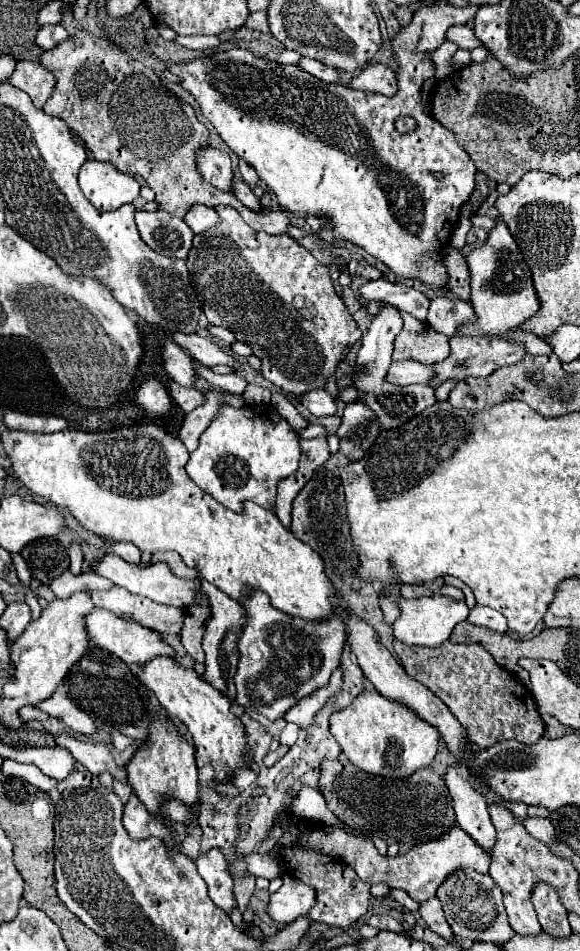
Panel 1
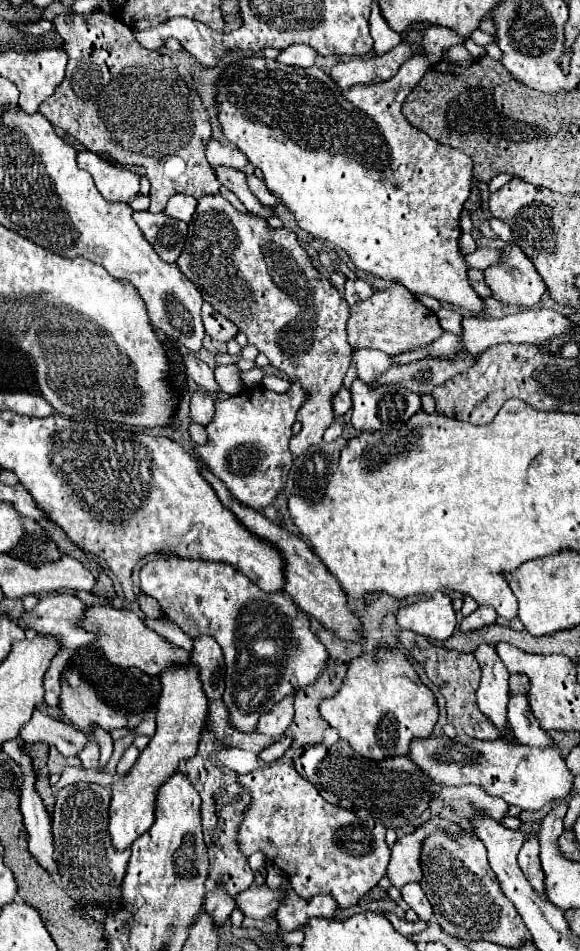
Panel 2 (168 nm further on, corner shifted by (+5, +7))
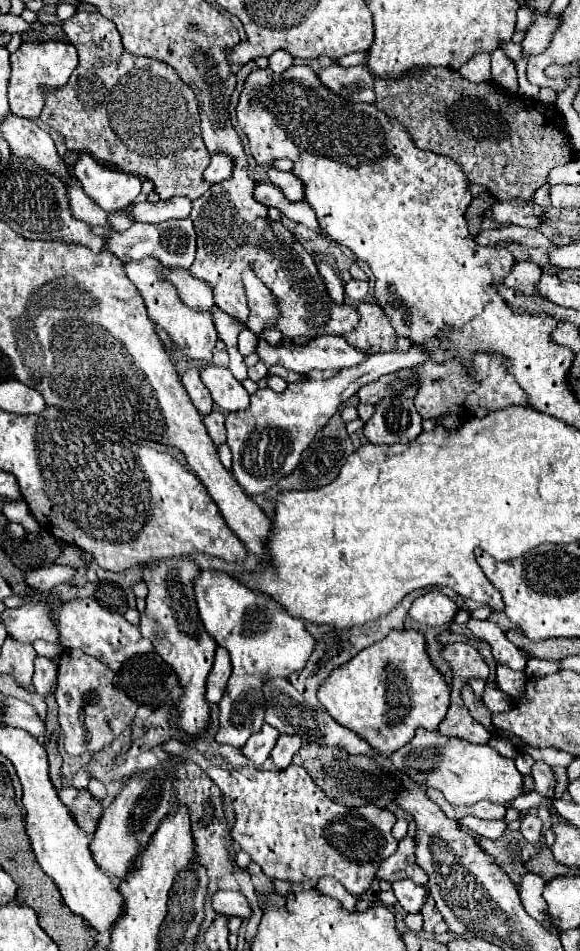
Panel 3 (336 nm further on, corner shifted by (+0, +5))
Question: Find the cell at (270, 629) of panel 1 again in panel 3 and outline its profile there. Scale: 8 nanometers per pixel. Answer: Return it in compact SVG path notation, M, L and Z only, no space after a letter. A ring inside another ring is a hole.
M201 571L193 579L193 589L205 631L217 641L219 647L229 651L233 665L225 695L219 701L219 733L215 739L217 743L243 747L251 733L259 731L265 723L265 709L259 707L261 703L265 705L265 679L289 679L293 673L301 671L317 643L305 631L301 619L289 615L285 607L281 607L275 599L253 591L229 573Z

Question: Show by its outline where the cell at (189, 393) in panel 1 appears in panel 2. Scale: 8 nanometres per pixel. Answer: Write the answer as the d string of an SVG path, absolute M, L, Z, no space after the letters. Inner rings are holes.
M194 393L192 395L192 401L190 401L190 415L192 415L192 421L206 427L212 417L214 417L214 399L210 393Z

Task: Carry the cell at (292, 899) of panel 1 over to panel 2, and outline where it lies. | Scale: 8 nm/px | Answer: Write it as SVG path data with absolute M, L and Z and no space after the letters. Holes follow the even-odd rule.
M254 887L254 889L246 889L236 897L236 905L238 909L246 915L246 917L254 917L254 919L264 919L270 913L274 913L278 909L282 901L282 893L274 893L272 889L264 887Z

